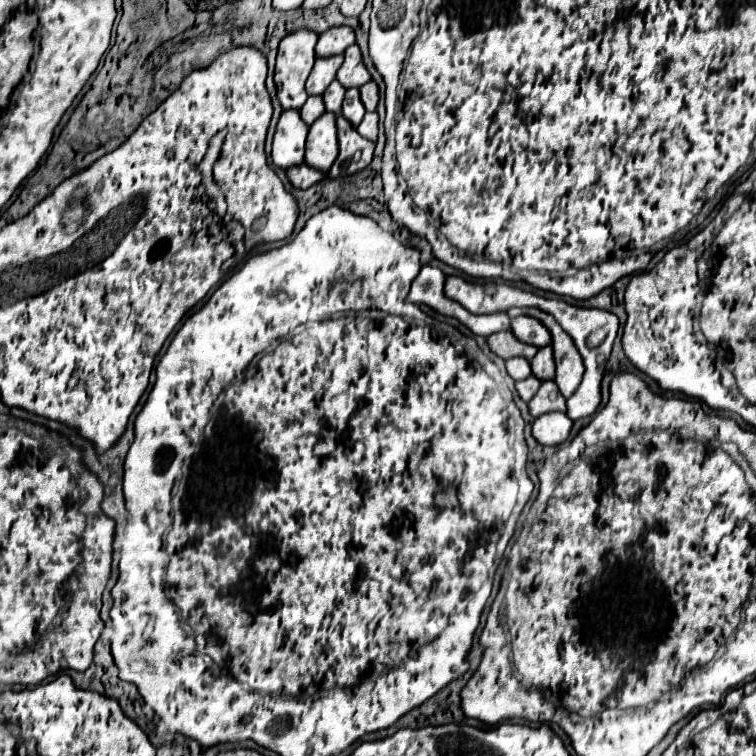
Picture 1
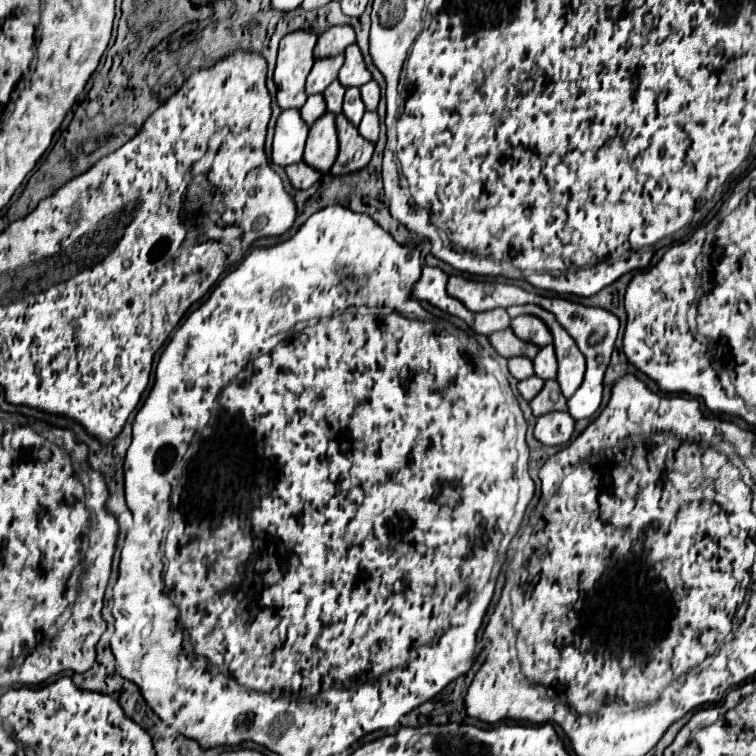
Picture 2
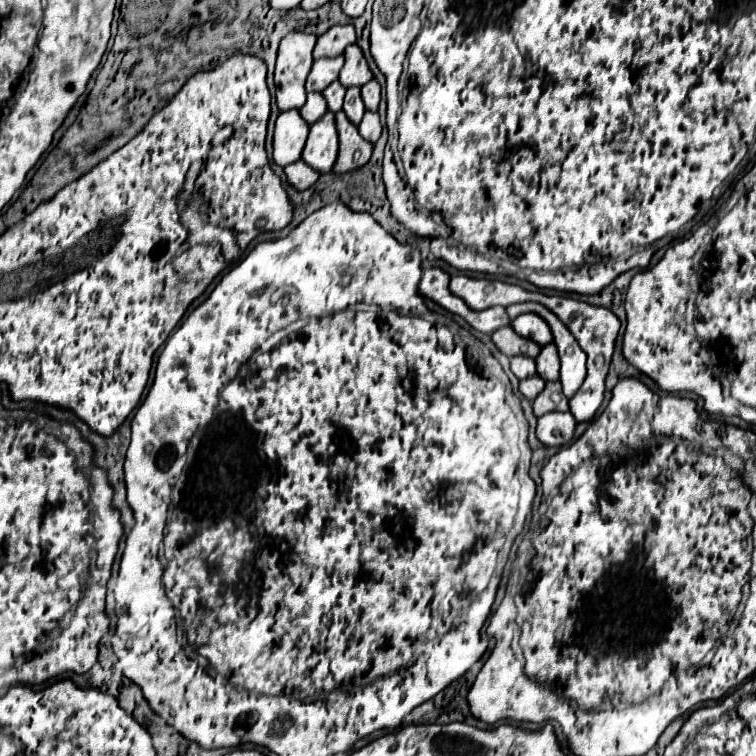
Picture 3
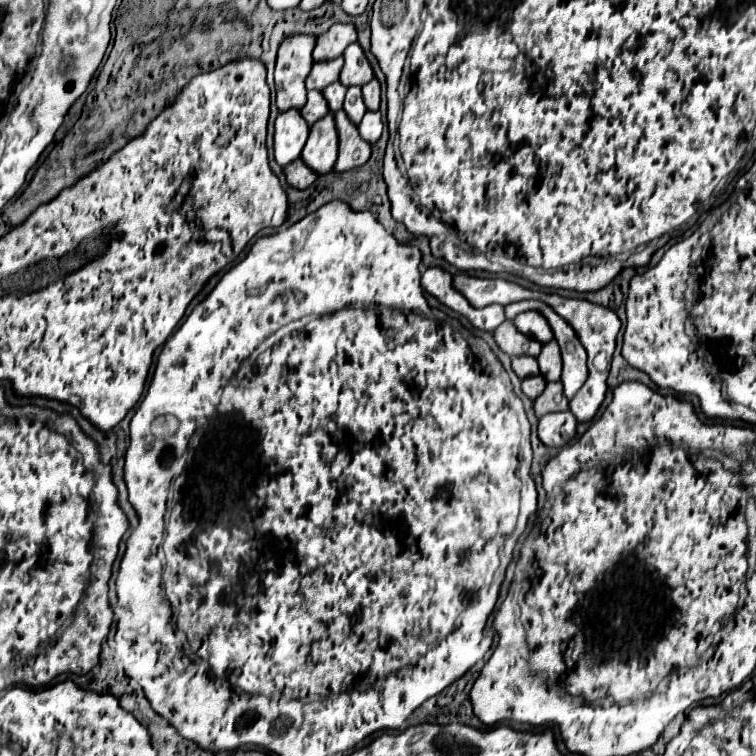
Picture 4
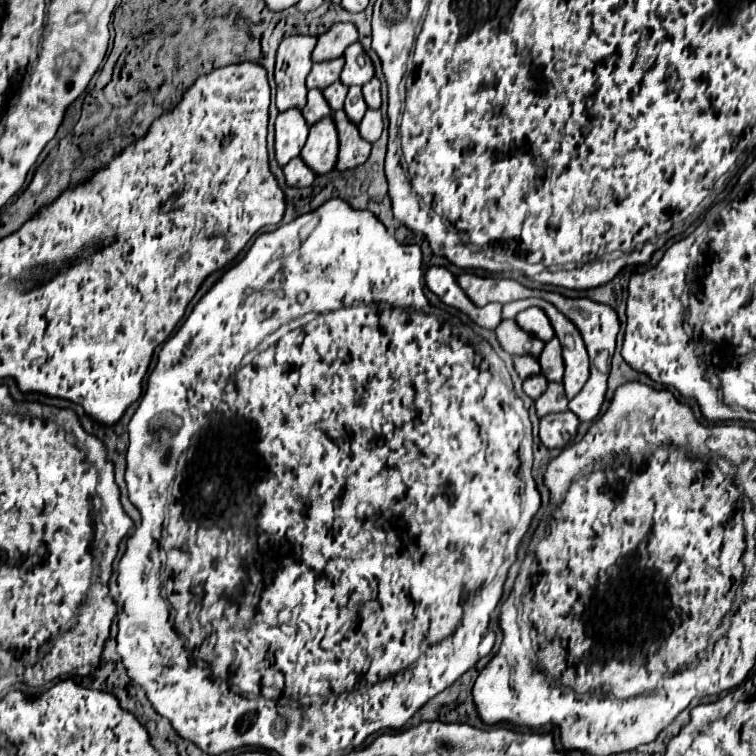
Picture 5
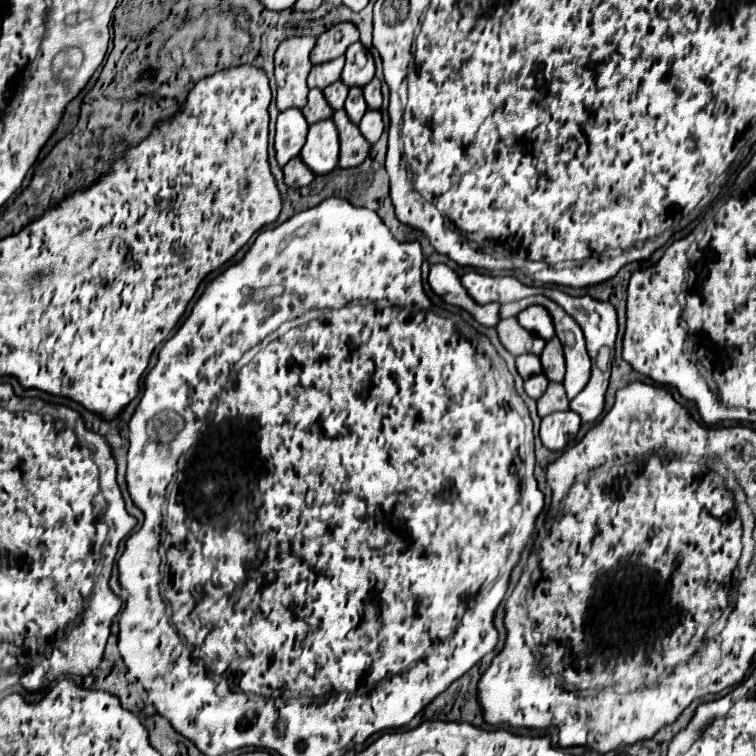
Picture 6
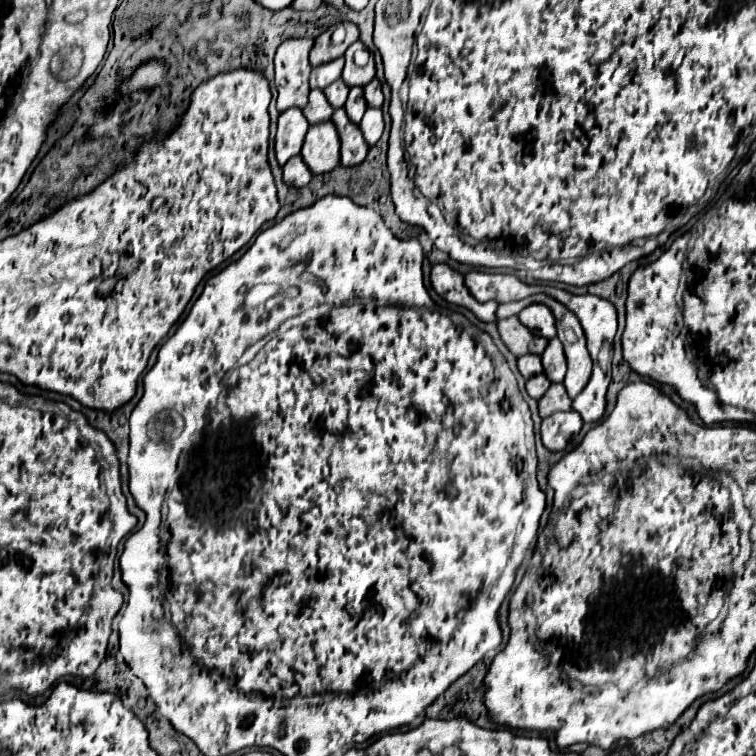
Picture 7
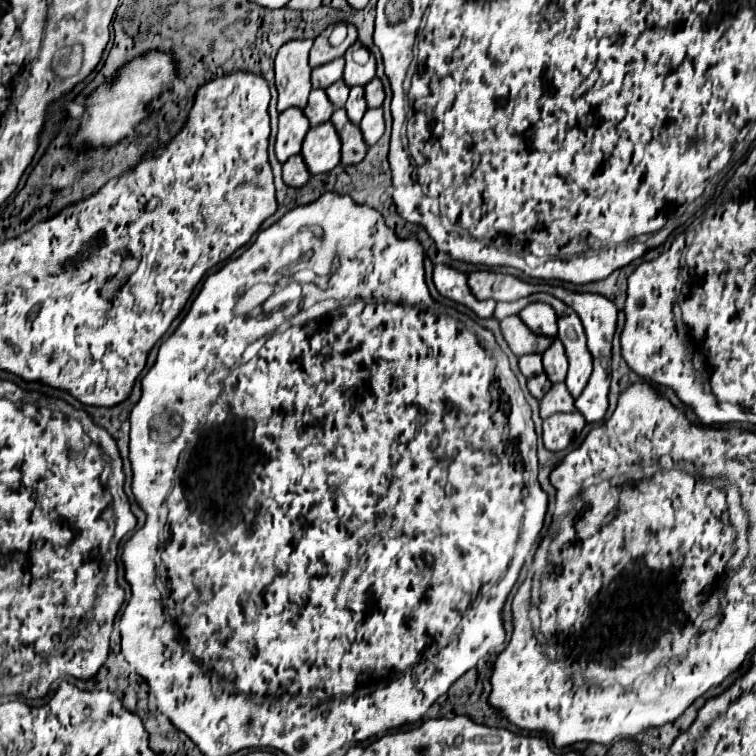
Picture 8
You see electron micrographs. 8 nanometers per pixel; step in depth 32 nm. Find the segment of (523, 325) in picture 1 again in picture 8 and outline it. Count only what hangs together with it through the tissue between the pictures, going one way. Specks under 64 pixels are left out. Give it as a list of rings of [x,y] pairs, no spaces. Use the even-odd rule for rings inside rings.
[[[532,302],[520,312],[522,322],[536,334],[544,336],[556,336],[558,324],[556,324],[556,312],[552,306],[544,302]]]

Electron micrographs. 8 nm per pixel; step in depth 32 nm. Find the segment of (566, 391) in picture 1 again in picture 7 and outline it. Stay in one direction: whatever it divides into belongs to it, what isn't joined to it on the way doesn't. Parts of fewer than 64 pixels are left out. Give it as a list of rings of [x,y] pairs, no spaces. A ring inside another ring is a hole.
[[[534,294],[534,296],[528,296],[528,298],[524,298],[524,300],[516,300],[516,302],[508,302],[508,304],[498,304],[496,316],[498,316],[498,320],[508,318],[508,316],[514,316],[514,314],[518,314],[520,310],[524,310],[528,304],[534,304],[534,302],[546,304],[546,306],[550,306],[552,312],[554,312],[556,328],[558,328],[558,338],[560,338],[560,342],[564,344],[564,352],[566,352],[566,358],[568,358],[568,374],[566,374],[566,378],[564,378],[564,386],[566,386],[566,390],[568,390],[568,396],[570,396],[570,398],[576,398],[576,396],[584,390],[584,386],[588,384],[590,372],[592,372],[592,358],[590,358],[588,350],[586,350],[586,336],[584,336],[584,332],[582,332],[582,326],[580,326],[580,322],[578,322],[576,314],[570,312],[568,308],[564,308],[564,304],[560,304],[558,300],[554,300],[554,298],[548,296],[548,294]]]

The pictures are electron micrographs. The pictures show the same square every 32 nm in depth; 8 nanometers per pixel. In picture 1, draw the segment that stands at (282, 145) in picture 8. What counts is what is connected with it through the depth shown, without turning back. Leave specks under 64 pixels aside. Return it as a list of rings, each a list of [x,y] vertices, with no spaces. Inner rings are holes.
[[[284,110],[274,134],[272,162],[284,170],[304,162],[306,134],[308,134],[308,126],[300,118],[300,112]]]

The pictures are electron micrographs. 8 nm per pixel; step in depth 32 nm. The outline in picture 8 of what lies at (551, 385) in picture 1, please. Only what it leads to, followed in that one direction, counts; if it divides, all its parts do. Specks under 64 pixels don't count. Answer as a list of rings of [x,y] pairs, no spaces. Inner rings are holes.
[[[554,384],[546,396],[540,400],[540,416],[548,418],[552,414],[560,414],[560,412],[572,412],[574,408],[574,398],[568,392],[566,384]]]

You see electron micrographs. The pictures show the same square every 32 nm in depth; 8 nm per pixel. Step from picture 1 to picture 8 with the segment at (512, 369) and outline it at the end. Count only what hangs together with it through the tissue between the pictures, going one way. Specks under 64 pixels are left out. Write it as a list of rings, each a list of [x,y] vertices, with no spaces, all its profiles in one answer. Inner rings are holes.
[[[526,354],[520,358],[520,372],[526,376],[526,378],[532,378],[532,376],[538,376],[542,374],[542,356],[540,354]]]

